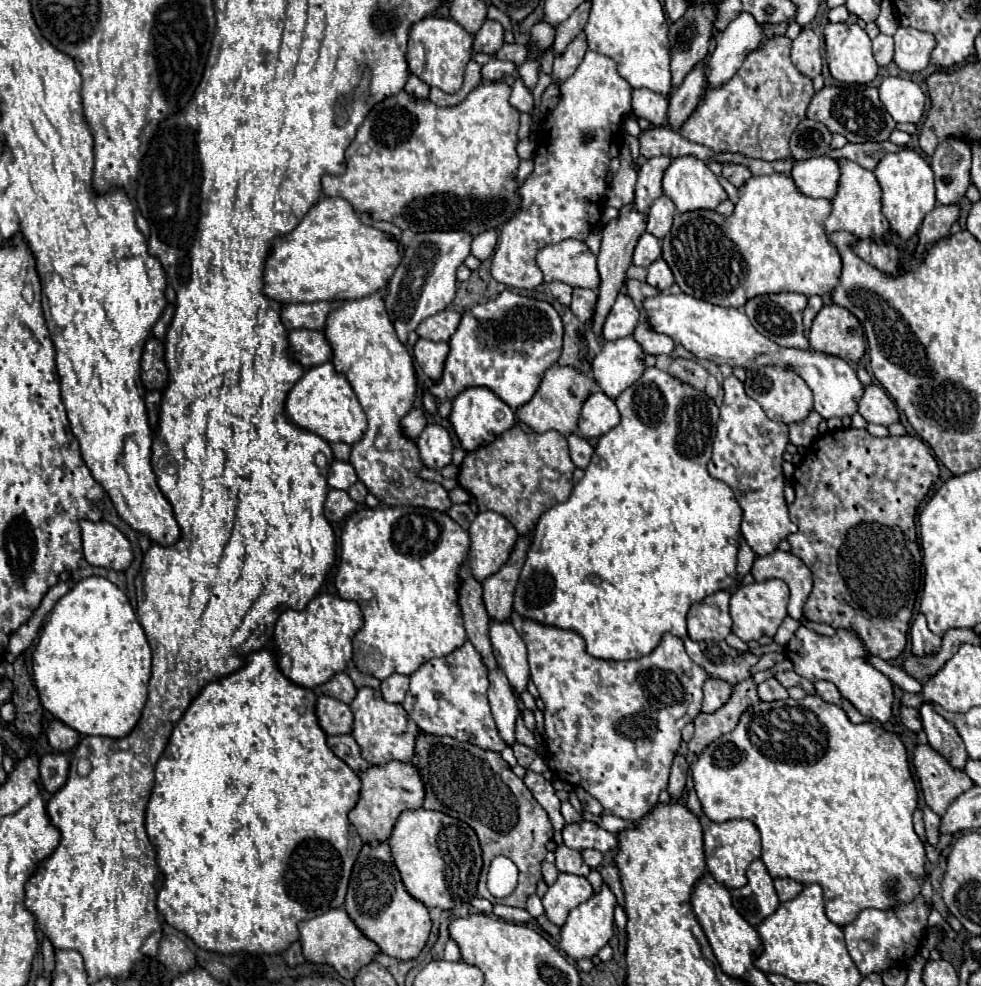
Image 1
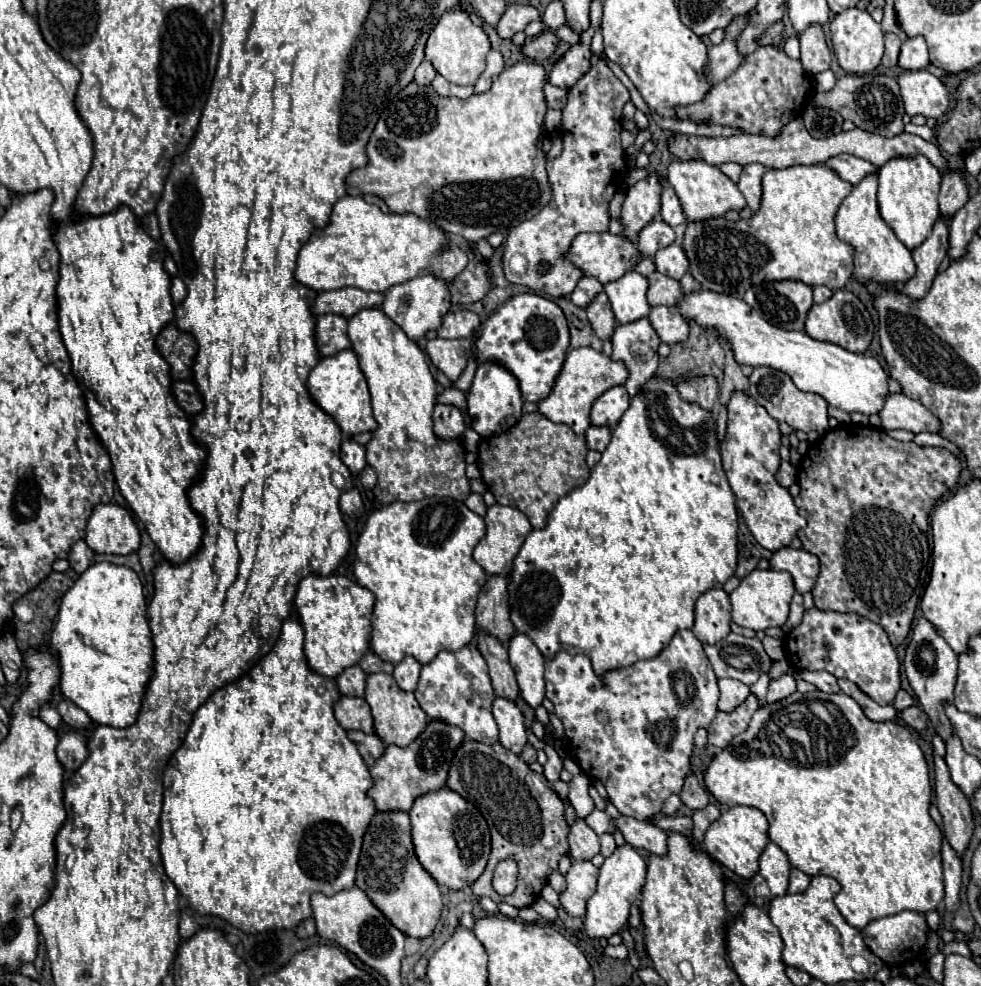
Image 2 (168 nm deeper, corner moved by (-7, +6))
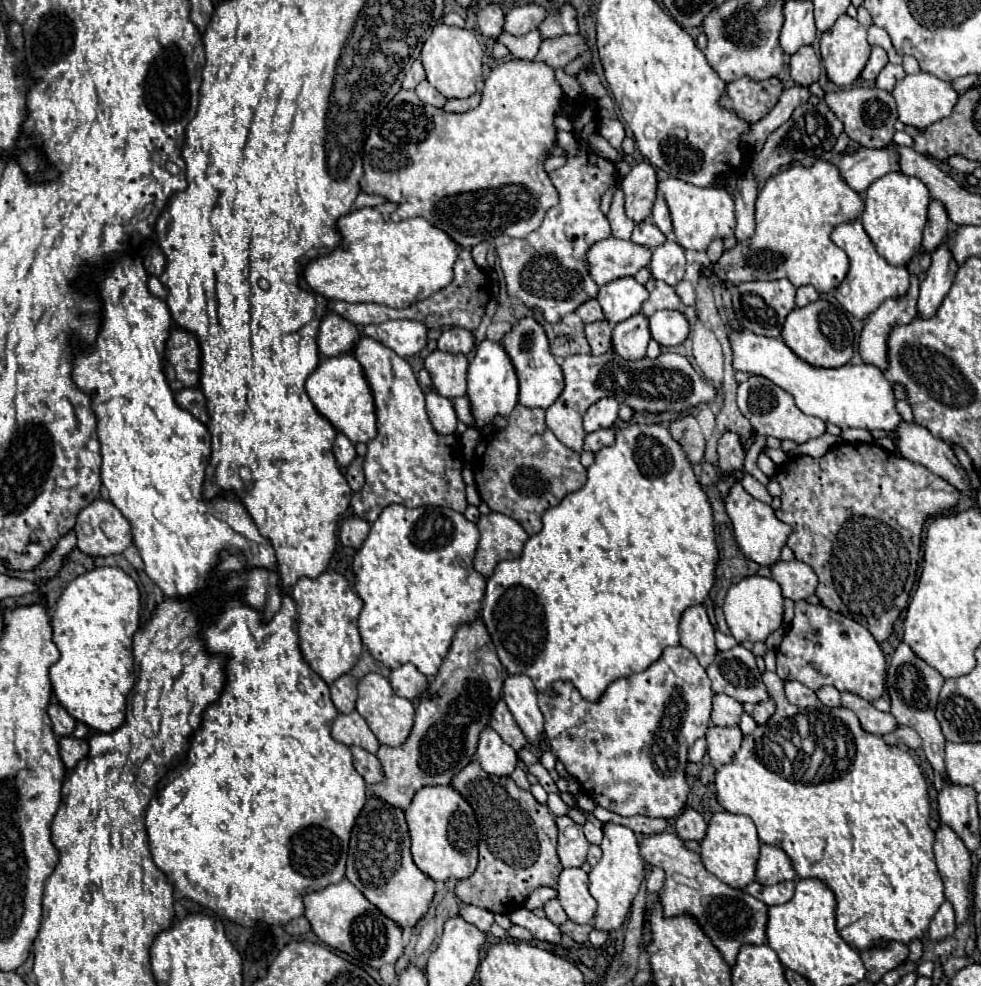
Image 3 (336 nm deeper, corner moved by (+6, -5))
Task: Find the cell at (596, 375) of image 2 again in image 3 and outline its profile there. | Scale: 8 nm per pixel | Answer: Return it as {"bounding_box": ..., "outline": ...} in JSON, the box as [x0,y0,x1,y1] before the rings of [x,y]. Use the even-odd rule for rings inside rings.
{"bounding_box":[546,351,718,453],"outline":[[[608,351],[600,357],[596,357],[596,355],[570,355],[570,357],[566,357],[562,371],[564,371],[566,385],[564,385],[562,395],[556,399],[556,403],[546,409],[546,425],[566,447],[570,447],[578,453],[582,451],[584,437],[586,437],[586,431],[582,427],[582,415],[586,413],[586,409],[592,403],[596,403],[602,397],[614,397],[614,399],[618,399],[618,403],[626,403],[634,411],[656,415],[656,413],[664,413],[664,411],[680,413],[680,411],[686,411],[690,407],[696,407],[700,403],[712,403],[716,399],[716,393],[718,393],[718,389],[714,385],[710,385],[698,371],[692,369],[690,361],[684,355],[670,353],[670,351],[660,353],[656,359],[642,357],[638,361],[622,359],[616,351]]]}

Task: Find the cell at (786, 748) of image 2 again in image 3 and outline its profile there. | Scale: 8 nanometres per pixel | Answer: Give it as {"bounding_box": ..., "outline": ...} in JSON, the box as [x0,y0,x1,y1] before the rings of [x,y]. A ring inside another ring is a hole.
{"bounding_box":[714,691,944,951],"outline":[[[780,691],[780,703],[776,705],[776,713],[768,719],[766,725],[756,727],[756,731],[750,737],[744,737],[742,747],[734,755],[734,759],[716,771],[714,785],[716,785],[718,803],[730,813],[740,813],[740,815],[752,817],[752,821],[756,823],[760,841],[768,843],[768,845],[782,847],[788,853],[788,857],[792,859],[794,871],[798,873],[800,879],[820,877],[822,881],[826,881],[826,885],[830,885],[830,889],[834,891],[836,901],[838,901],[838,905],[836,905],[836,931],[852,949],[868,951],[874,947],[884,947],[892,941],[908,945],[912,939],[920,939],[924,935],[932,917],[936,915],[936,911],[944,903],[944,885],[942,885],[940,873],[936,869],[934,853],[932,853],[934,831],[928,825],[930,799],[928,799],[928,785],[926,785],[924,773],[922,773],[920,765],[904,749],[888,747],[880,735],[864,731],[856,713],[852,713],[850,709],[846,709],[846,707],[832,709],[826,705],[800,709],[800,707],[790,705],[784,691]]]}

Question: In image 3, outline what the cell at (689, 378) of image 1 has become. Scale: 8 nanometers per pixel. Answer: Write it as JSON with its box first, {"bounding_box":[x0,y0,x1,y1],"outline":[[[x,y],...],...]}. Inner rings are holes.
{"bounding_box":[670,417,704,465],"outline":[[[682,417],[670,423],[670,433],[672,437],[682,445],[686,459],[690,461],[690,465],[698,465],[702,463],[704,457],[704,437],[702,431],[698,427],[698,421],[694,417]]]}

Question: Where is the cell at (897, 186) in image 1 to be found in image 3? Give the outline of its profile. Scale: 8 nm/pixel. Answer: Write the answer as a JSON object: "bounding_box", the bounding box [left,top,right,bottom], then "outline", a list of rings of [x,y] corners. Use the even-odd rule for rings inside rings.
{"bounding_box":[860,173,930,267],"outline":[[[904,173],[884,175],[866,189],[866,209],[860,217],[860,223],[868,233],[868,237],[872,239],[876,251],[890,265],[906,267],[910,259],[920,251],[928,203],[930,203],[930,193],[926,185],[920,179],[908,177]]]}

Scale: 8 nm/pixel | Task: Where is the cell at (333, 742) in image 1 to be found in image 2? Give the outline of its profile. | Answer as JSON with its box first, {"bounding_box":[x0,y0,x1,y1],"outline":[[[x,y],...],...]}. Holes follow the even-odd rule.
{"bounding_box":[347,732,385,766],"outline":[[[347,732],[349,740],[355,742],[361,758],[365,760],[367,766],[373,766],[375,760],[383,754],[385,744],[375,736],[375,734],[365,734],[365,732]]]}

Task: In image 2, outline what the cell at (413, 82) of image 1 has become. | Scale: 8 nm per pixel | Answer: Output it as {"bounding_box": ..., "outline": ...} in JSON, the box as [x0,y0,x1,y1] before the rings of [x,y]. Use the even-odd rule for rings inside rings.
{"bounding_box":[415,60,437,86],"outline":[[[425,60],[425,62],[421,62],[421,66],[419,66],[417,72],[415,72],[415,84],[417,84],[417,86],[429,86],[435,76],[437,76],[435,68]]]}

